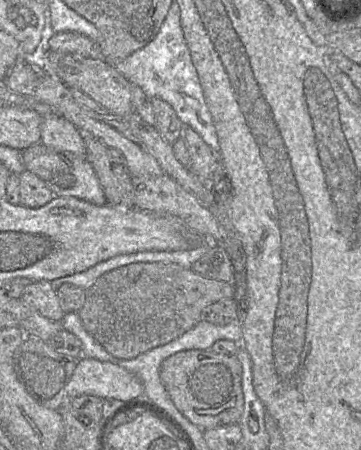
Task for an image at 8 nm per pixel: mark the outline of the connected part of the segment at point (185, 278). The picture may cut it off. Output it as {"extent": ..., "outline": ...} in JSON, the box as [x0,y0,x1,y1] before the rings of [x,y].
{"extent":[78,263,235,360],"outline":[[[133,263],[114,269],[99,277],[85,292],[85,301],[78,311],[82,324],[86,331],[114,358],[130,360],[151,349],[165,345],[183,335],[202,321],[203,311],[213,303],[222,299],[233,299],[235,287],[233,283],[226,283],[214,279],[202,277],[192,269],[183,268],[174,263]]]}

